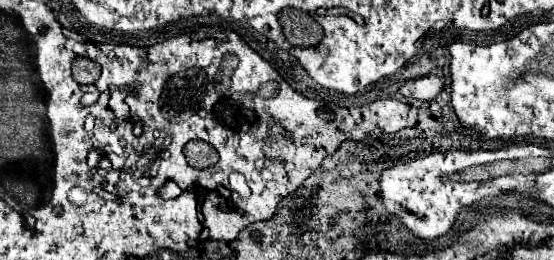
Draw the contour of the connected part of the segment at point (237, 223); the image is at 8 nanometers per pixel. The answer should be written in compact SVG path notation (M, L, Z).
M204 194L202 200L204 224L208 226L211 239L232 242L250 224L250 221L245 215L220 208L222 202L224 202L222 194Z

